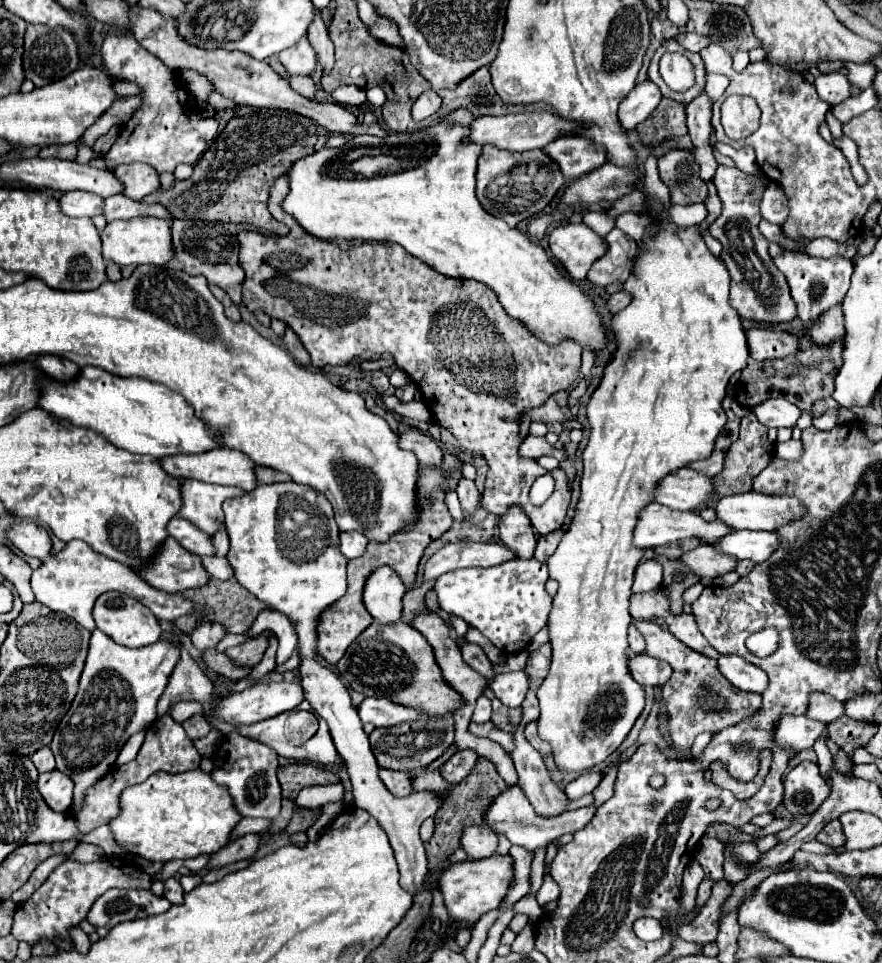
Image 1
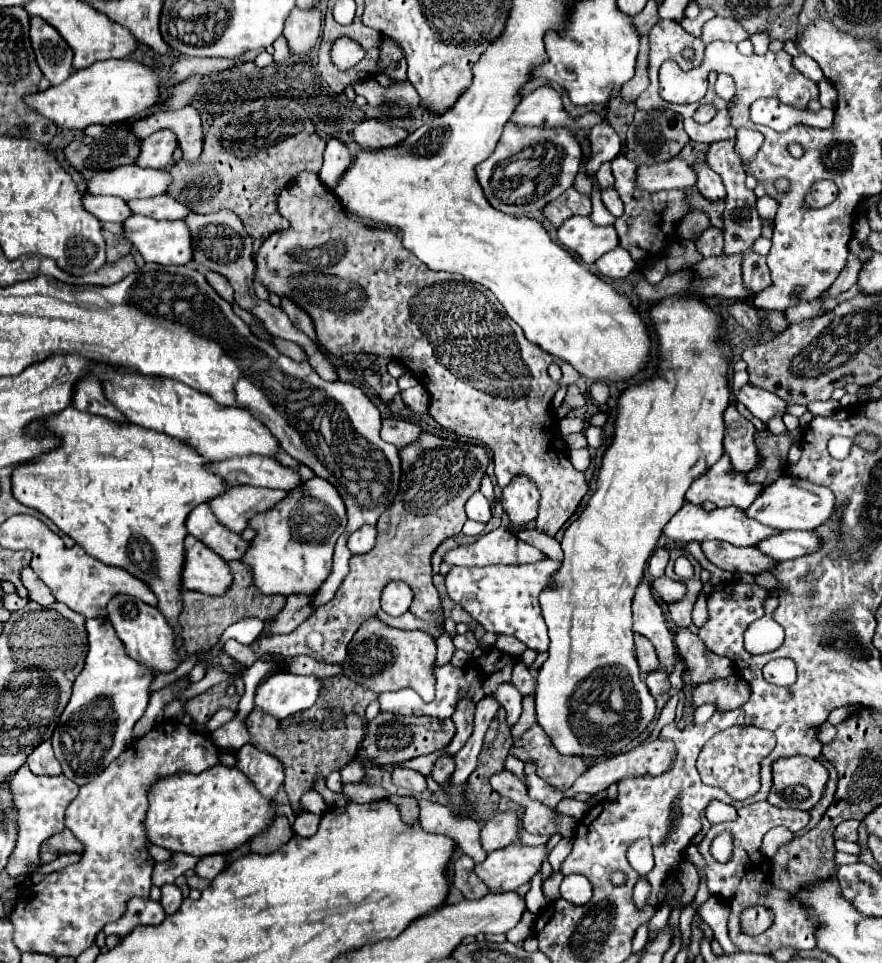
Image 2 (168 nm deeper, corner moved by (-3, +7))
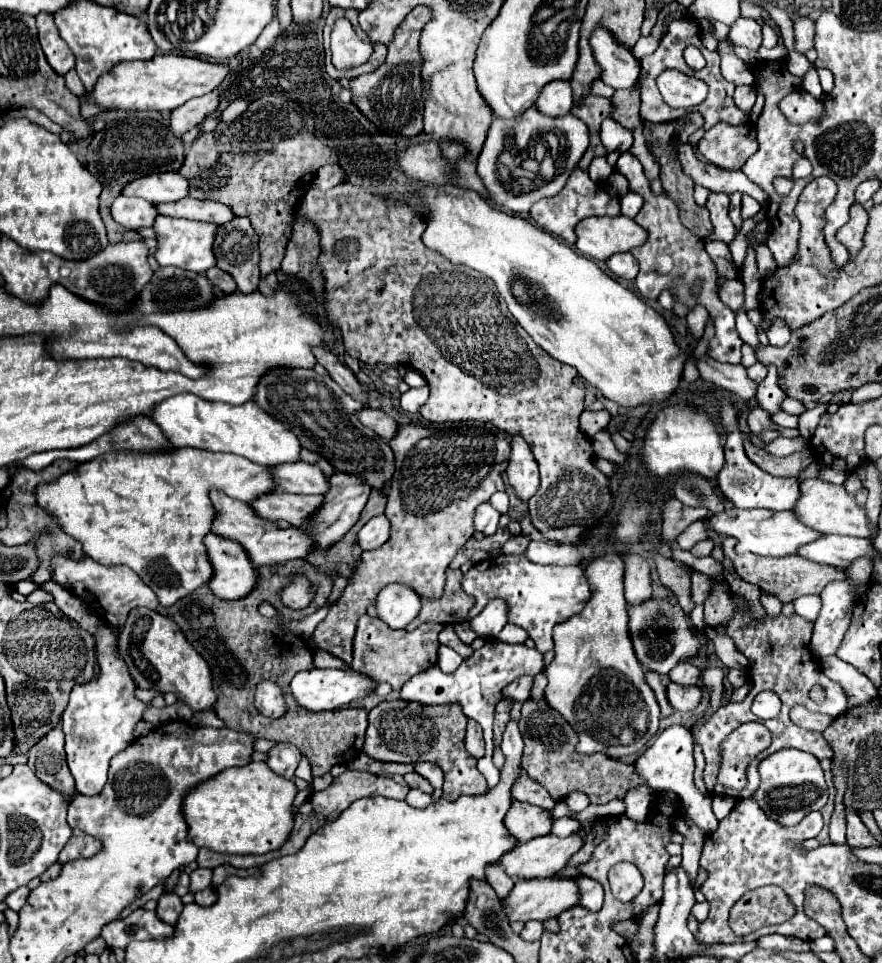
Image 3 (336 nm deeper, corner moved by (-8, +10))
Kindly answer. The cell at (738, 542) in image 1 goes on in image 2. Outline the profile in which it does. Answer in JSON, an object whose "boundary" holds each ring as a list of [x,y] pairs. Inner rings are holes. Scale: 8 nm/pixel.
{"boundary":[[[783,531],[777,537],[769,537],[769,541],[761,541],[759,549],[773,559],[787,561],[817,553],[821,549],[821,543],[821,537],[813,531]]]}

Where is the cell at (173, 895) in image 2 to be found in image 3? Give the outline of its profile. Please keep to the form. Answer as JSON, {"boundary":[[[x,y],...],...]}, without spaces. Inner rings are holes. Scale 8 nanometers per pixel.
{"boundary":[[[164,892],[164,894],[160,896],[158,908],[156,908],[158,918],[160,918],[162,922],[174,926],[176,920],[178,920],[178,916],[180,916],[180,912],[182,912],[182,900],[180,900],[180,896],[178,896],[176,892]]]}

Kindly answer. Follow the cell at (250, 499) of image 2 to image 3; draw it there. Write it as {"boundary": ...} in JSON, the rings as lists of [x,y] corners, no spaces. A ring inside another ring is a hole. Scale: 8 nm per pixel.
{"boundary":[[[268,492],[250,502],[252,510],[270,522],[286,520],[292,526],[300,526],[318,506],[322,504],[320,496],[304,494],[286,494],[286,492]]]}

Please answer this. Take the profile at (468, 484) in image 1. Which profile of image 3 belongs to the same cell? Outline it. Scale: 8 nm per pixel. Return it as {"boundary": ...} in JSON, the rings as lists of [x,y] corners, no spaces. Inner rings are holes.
{"boundary":[[[482,502],[482,506],[478,506],[478,510],[474,512],[474,528],[484,536],[492,536],[498,528],[498,518],[500,512],[490,502]]]}

